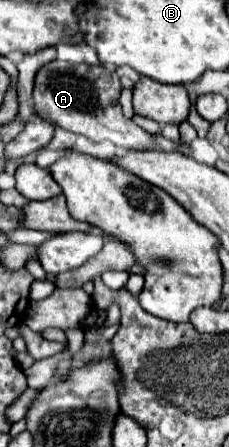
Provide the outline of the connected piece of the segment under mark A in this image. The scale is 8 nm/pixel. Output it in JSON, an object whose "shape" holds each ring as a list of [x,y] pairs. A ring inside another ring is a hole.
{"shape":[[[51,60],[41,66],[35,76],[33,100],[37,116],[55,122],[55,126],[65,128],[75,134],[83,134],[95,142],[109,140],[123,148],[147,150],[161,148],[169,150],[173,144],[163,136],[151,136],[141,130],[135,122],[127,120],[119,104],[121,82],[113,66],[89,66],[89,64],[71,64],[63,60]]]}

